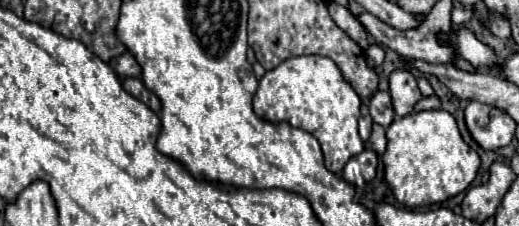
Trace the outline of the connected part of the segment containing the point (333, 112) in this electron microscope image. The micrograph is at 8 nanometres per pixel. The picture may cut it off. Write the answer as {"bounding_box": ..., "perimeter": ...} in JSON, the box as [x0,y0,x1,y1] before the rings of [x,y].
{"bounding_box":[254,57,364,175],"perimeter":[[[292,57],[280,63],[276,69],[266,71],[254,95],[254,113],[266,121],[286,121],[292,127],[312,133],[320,141],[326,169],[336,175],[340,175],[350,157],[364,151],[364,143],[358,135],[360,97],[344,81],[340,69],[330,57]]]}

